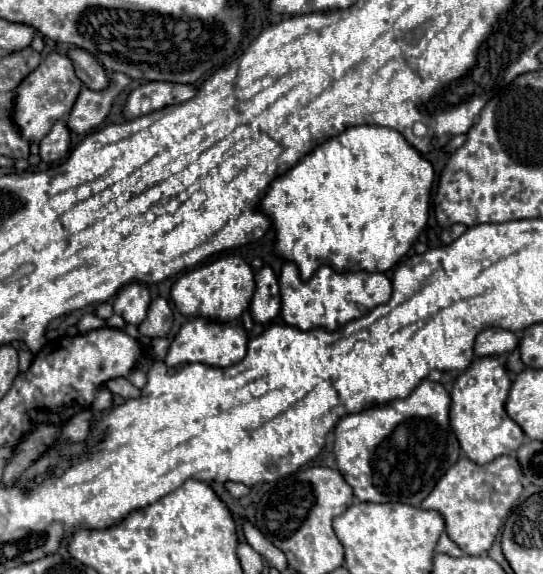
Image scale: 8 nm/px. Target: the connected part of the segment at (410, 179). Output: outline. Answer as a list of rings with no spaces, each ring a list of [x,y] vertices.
[[[352,126],[272,182],[260,210],[276,228],[276,252],[298,264],[302,280],[322,264],[334,264],[336,272],[388,272],[424,230],[432,184],[432,164],[398,130]]]

